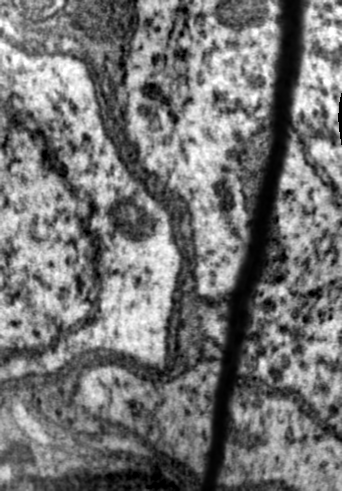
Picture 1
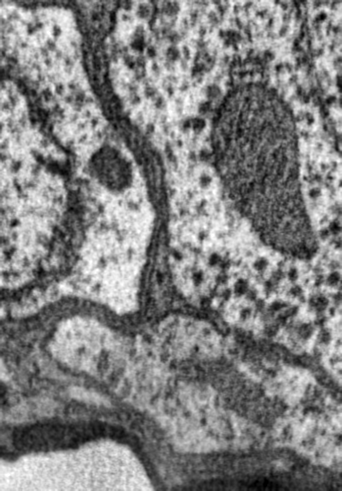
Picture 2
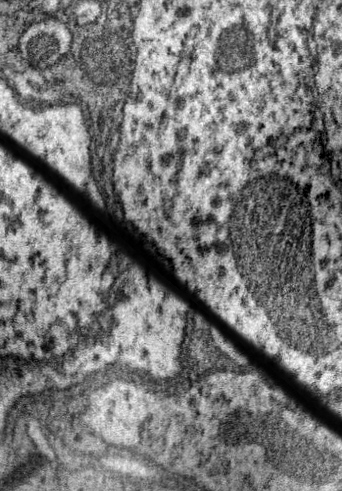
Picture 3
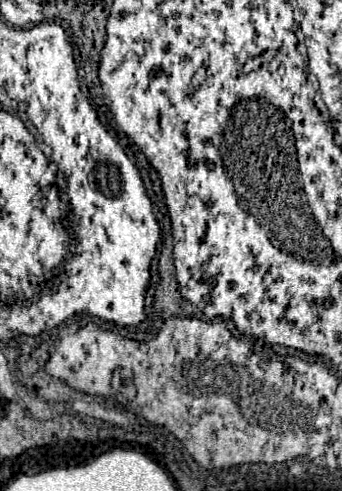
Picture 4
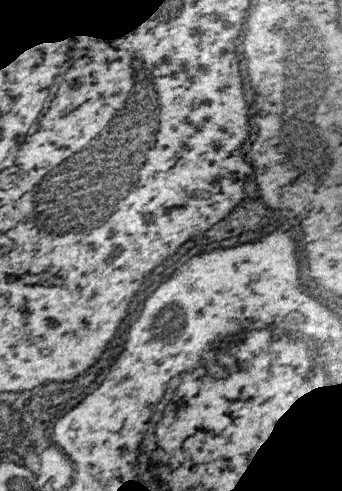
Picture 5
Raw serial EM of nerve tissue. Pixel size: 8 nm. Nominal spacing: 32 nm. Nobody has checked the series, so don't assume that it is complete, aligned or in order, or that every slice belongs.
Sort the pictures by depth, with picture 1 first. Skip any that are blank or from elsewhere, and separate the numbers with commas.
1, 2, 3, 4, 5

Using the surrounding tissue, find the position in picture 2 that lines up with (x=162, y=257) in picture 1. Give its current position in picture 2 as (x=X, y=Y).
(x=142, y=211)

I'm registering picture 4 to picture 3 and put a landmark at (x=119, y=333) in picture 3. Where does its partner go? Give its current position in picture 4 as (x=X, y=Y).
(x=85, y=285)

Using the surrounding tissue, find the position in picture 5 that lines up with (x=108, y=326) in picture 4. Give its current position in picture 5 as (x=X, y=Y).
(x=301, y=255)

